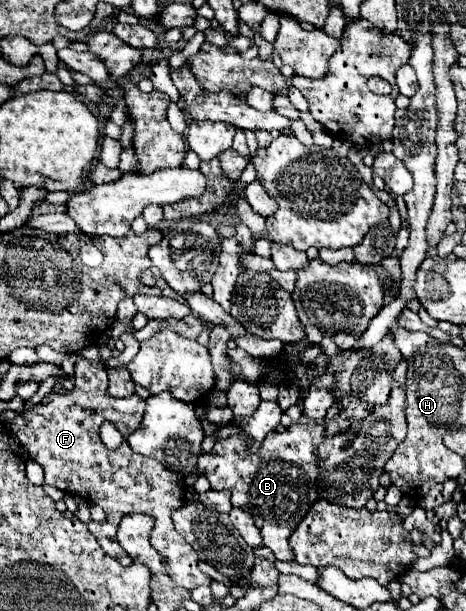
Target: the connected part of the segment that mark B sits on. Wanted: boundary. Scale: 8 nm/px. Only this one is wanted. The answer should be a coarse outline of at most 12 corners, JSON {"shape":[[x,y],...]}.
{"shape":[[325,428],[215,442],[197,472],[249,512],[275,560],[319,498]]}

